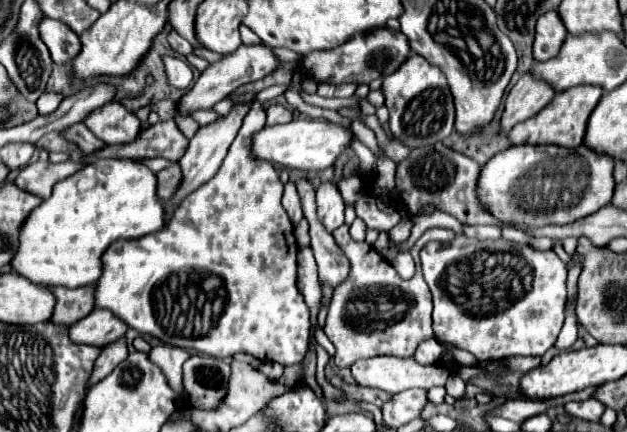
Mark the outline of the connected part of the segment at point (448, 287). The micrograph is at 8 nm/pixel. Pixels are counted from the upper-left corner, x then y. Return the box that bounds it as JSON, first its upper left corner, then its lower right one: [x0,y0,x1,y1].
[421,236,567,362]

